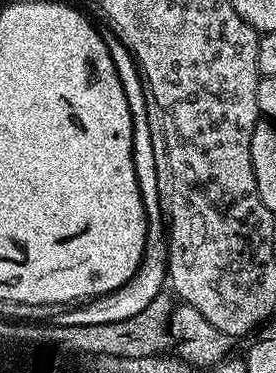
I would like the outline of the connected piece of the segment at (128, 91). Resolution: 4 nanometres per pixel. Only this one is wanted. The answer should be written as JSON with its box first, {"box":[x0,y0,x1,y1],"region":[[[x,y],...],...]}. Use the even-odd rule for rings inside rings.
{"box":[52,30,170,326],"region":[[[113,30],[101,31],[104,44],[108,48],[108,56],[112,56],[112,64],[116,68],[116,76],[120,76],[120,84],[124,88],[124,96],[128,96],[128,112],[132,112],[132,164],[136,168],[136,180],[142,188],[142,203],[146,213],[146,243],[140,264],[136,272],[120,288],[107,294],[91,298],[77,308],[66,308],[63,314],[52,318],[53,325],[71,326],[72,324],[116,324],[116,320],[128,320],[128,316],[136,316],[136,312],[144,312],[156,296],[163,293],[168,286],[170,272],[170,236],[168,233],[168,215],[164,205],[164,194],[159,187],[164,178],[160,173],[160,154],[154,151],[156,146],[156,130],[150,127],[152,122],[152,106],[148,101],[148,91],[144,85],[142,71],[134,63],[134,57]],[[158,186],[158,190],[156,187]],[[79,309],[79,310],[78,310]]]}

